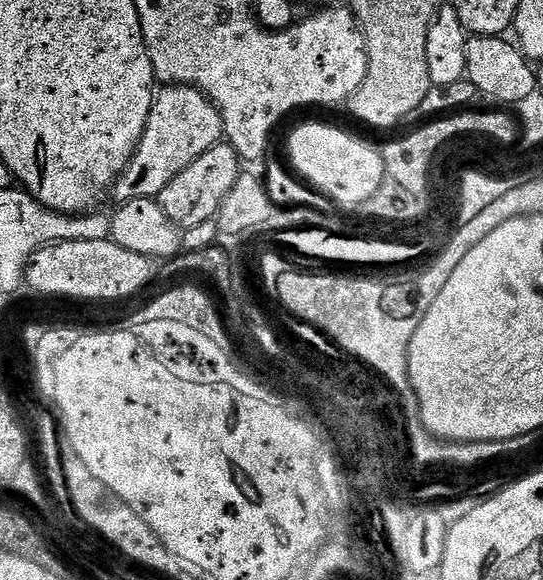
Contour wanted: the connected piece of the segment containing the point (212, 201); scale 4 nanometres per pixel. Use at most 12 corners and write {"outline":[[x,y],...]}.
{"outline":[[229,144],[199,155],[155,199],[178,230],[216,218],[243,162]]}

